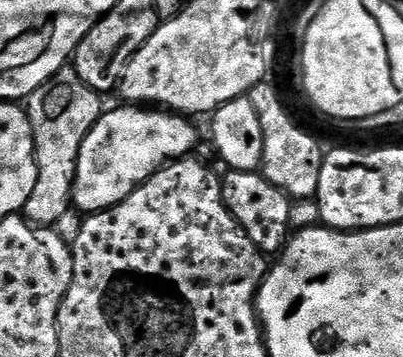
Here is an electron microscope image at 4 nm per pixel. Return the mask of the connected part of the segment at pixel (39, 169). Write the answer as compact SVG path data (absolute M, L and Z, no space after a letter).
M73 65L63 66L56 76L52 76L36 92L32 92L24 109L32 124L34 137L34 155L36 156L36 188L28 196L24 217L35 226L53 227L64 212L72 209L74 200L74 181L76 164L80 160L80 148L84 136L102 119L104 105L103 95L97 90L88 88L84 80L74 71Z

